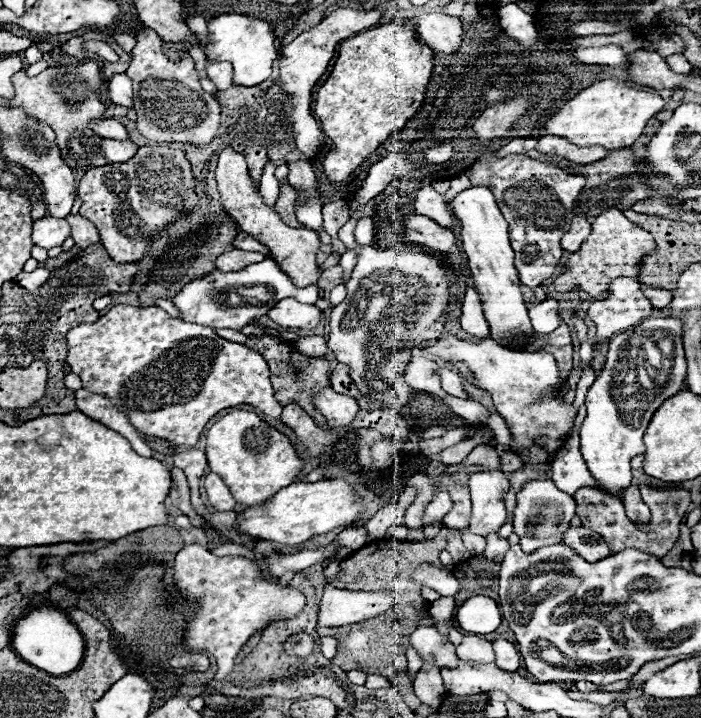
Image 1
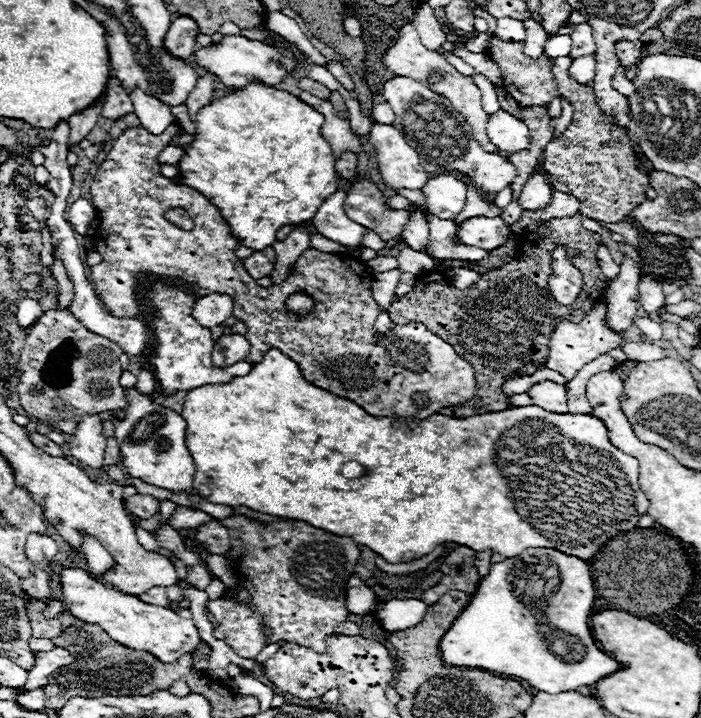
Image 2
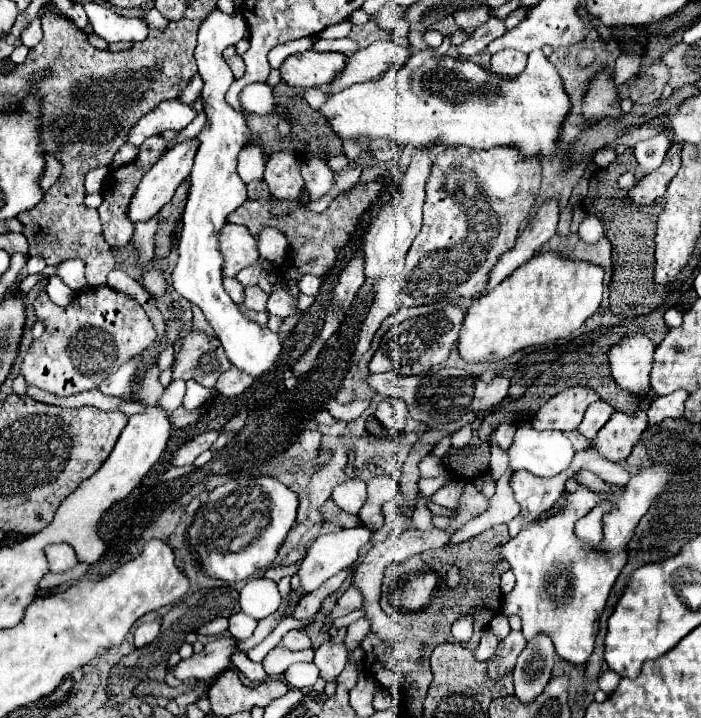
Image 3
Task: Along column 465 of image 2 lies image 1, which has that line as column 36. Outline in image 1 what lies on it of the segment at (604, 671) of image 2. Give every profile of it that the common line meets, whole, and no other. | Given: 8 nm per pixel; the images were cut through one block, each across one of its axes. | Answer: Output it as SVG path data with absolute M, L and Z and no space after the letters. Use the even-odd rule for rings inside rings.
M44 606L44 608L30 610L24 618L16 622L14 636L12 636L12 648L28 664L48 674L62 676L78 668L82 654L84 654L84 638L62 610L54 606Z

